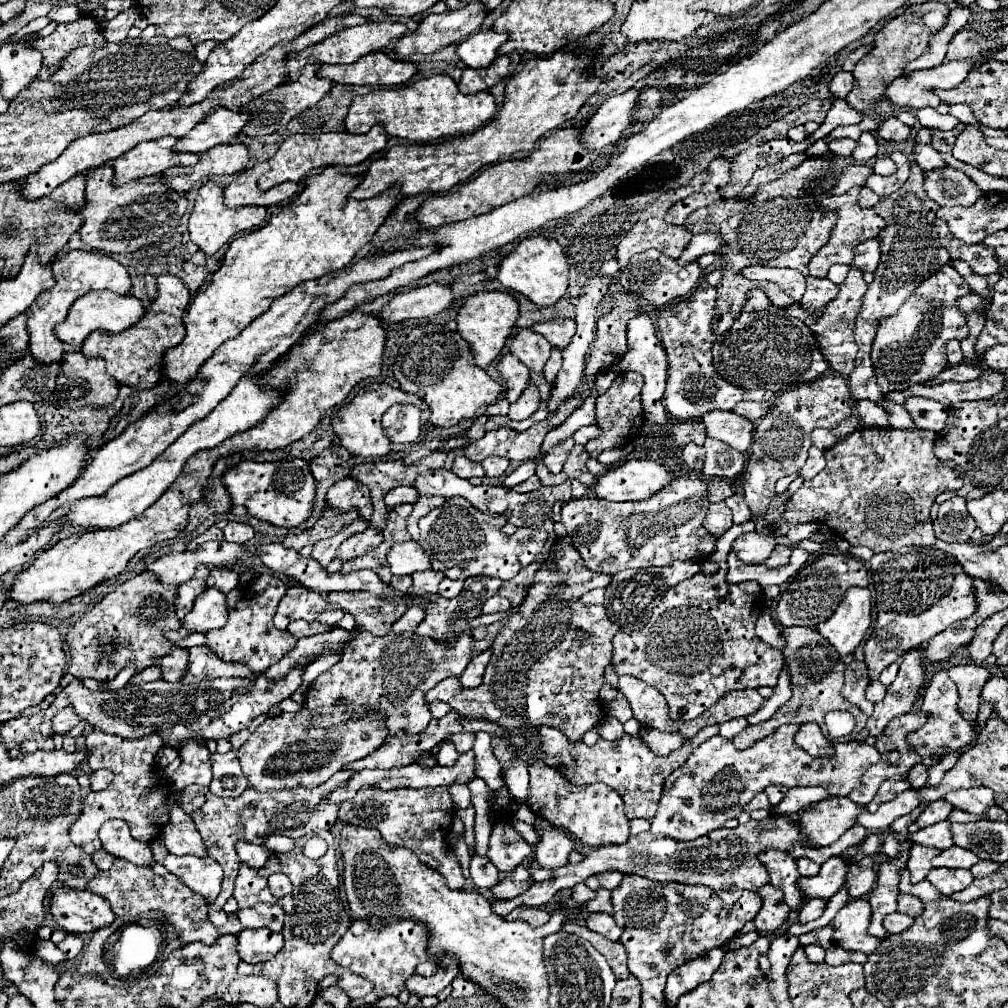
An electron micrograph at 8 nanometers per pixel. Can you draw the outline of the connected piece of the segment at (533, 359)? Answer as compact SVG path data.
M520 329L510 345L510 351L528 369L534 369L538 373L542 373L542 367L550 357L550 349L552 349L552 345L546 341L546 337L540 337L532 329Z

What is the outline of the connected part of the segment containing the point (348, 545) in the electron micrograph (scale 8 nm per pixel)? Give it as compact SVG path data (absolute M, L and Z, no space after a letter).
M366 529L364 533L358 533L358 535L352 535L350 539L346 539L346 541L338 547L336 557L342 559L342 561L360 557L360 555L368 553L370 549L378 547L382 541L384 541L382 533L376 533L376 529Z

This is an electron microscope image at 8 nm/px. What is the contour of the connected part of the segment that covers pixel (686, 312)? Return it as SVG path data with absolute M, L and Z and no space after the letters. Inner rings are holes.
M702 281L690 297L676 303L674 307L662 309L658 315L660 341L668 353L668 381L662 401L668 415L676 421L698 419L714 409L732 411L732 407L740 401L768 401L774 395L764 389L740 389L716 375L716 369L712 365L712 345L716 341L716 335L712 331L712 315L716 297L716 287L712 287L708 281Z

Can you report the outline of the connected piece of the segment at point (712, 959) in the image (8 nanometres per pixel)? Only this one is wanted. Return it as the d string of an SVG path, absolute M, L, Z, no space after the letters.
M712 949L708 955L684 963L684 965L680 965L680 969L674 969L668 975L668 983L666 983L666 991L664 991L668 1005L674 1007L680 995L692 991L696 985L700 985L704 981L710 981L710 977L722 963L722 957L724 957L722 949Z

